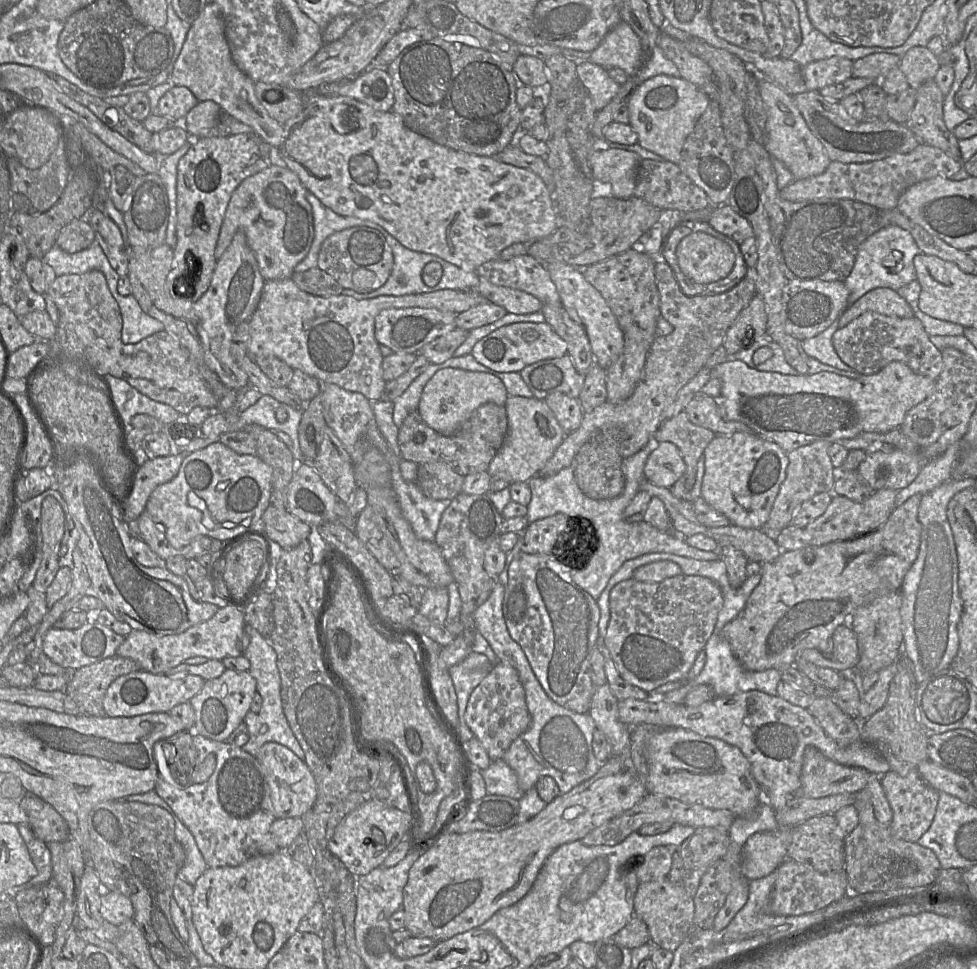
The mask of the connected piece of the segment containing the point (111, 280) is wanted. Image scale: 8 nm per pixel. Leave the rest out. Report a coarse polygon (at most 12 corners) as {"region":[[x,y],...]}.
{"region":[[96,241],[67,253],[55,244],[42,258],[57,276],[98,270],[113,296],[120,276]]}

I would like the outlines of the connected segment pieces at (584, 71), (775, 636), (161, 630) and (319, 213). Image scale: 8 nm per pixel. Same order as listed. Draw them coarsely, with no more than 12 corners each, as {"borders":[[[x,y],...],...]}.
{"borders":[[[589,60],[576,72],[597,112],[621,85]],[[922,494],[879,528],[761,564],[722,629],[749,671],[829,653],[900,590]],[[86,459],[52,469],[73,520],[72,582],[37,626],[83,596],[158,636],[219,607],[185,579],[141,565],[121,509]],[[310,191],[314,238],[294,272],[316,267],[322,243],[355,226],[375,229],[372,221],[335,213]]]}

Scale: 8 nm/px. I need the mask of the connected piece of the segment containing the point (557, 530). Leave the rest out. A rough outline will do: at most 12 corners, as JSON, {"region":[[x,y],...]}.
{"region":[[557,513],[529,523],[521,552],[559,556],[571,518]]}

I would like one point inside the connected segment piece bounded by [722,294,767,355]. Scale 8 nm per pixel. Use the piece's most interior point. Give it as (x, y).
(750, 324)

